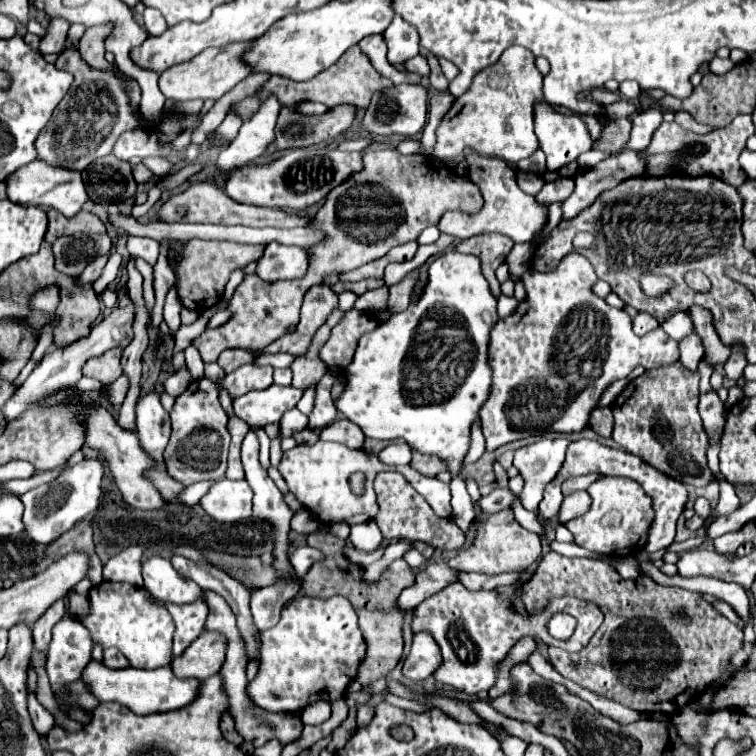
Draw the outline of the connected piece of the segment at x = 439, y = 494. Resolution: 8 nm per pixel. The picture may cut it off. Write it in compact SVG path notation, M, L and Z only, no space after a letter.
M400 466L400 472L428 500L428 504L432 506L436 516L440 516L440 518L450 518L452 516L448 484L444 484L444 482L440 482L436 478L424 476L424 474L412 470L410 466Z

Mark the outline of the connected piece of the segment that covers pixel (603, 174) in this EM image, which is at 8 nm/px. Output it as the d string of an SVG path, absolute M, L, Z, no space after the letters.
M626 152L620 156L606 158L590 168L580 168L574 182L576 188L570 198L562 202L562 220L576 218L584 208L588 208L600 192L614 188L620 180L640 176L644 170L644 156L640 152Z

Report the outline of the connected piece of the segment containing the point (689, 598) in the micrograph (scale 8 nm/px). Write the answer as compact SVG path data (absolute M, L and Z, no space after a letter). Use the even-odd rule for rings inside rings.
M548 552L518 594L528 612L540 610L552 596L576 596L596 602L606 616L594 636L598 652L596 642L590 642L576 654L548 648L548 658L566 680L638 712L672 714L686 706L692 696L704 692L710 682L718 678L730 656L742 648L742 630L718 614L700 592L678 586L658 586L648 576L624 580L608 564L588 558L566 558ZM680 606L684 606L692 618L688 628L680 628L672 618L672 612Z

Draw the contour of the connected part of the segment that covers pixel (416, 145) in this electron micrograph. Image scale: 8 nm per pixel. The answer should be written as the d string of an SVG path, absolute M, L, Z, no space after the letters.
M408 138L397 146L397 150L403 155L421 154L420 141L415 138Z

